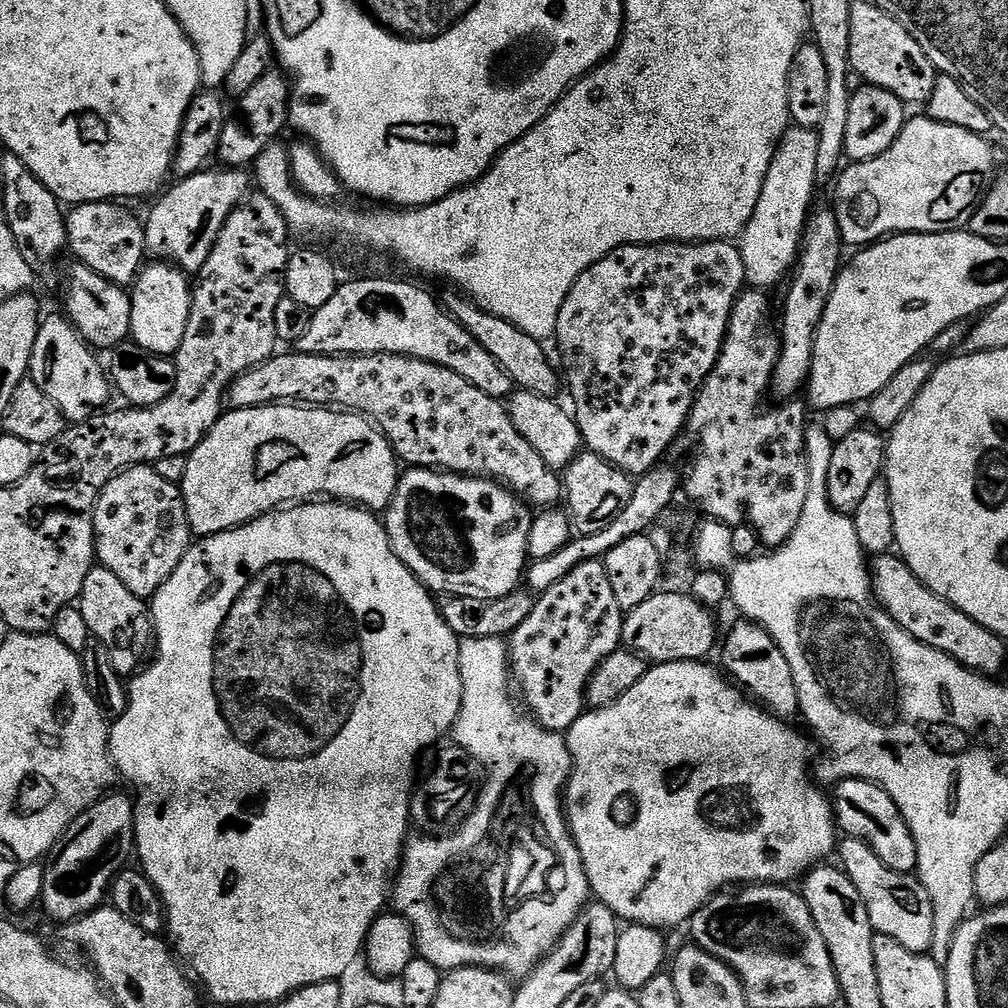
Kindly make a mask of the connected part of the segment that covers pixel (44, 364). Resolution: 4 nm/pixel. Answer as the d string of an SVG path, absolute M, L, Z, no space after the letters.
M45 315L41 319L28 371L31 380L62 410L65 421L81 424L109 407L110 380L105 365L96 361L97 353L82 339L72 321L60 316Z

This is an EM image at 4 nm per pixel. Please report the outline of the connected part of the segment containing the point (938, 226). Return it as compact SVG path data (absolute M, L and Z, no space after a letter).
M924 114L914 117L913 120L911 117L885 152L869 160L849 163L839 173L835 181L834 211L841 241L845 245L867 246L893 234L946 232L959 225L956 223L960 219L963 221L975 209L997 171L996 156L984 140L987 139L979 132L971 132L962 126L943 124Z

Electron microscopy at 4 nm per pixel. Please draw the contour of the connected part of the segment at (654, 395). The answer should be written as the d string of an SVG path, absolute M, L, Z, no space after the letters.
M710 240L694 244L623 244L622 247L606 254L606 258L590 266L590 270L586 270L577 278L570 294L566 294L566 302L562 302L554 344L560 347L560 356L564 359L566 392L572 395L571 407L574 409L576 424L580 428L583 447L587 451L598 454L603 460L627 472L633 478L645 476L650 469L661 463L665 457L664 451L675 442L676 435L680 431L681 433L685 431L696 395L719 360L719 354L727 336L731 310L737 297L745 291L745 288L746 281L740 249L735 243L727 240Z

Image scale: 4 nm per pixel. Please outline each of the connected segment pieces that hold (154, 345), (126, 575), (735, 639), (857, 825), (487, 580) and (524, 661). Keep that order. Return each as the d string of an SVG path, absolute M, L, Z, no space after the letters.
M152 262L141 271L130 288L132 313L131 339L138 346L159 356L175 357L182 346L182 334L186 334L186 322L190 318L193 285L179 268L167 262Z
M133 466L119 472L100 491L92 517L97 561L115 574L130 594L141 598L156 595L194 543L181 489L166 482L152 466Z
M743 618L737 621L737 624L722 636L725 668L723 671L755 703L763 706L772 715L781 718L789 718L788 716L792 715L795 717L800 710L800 699L794 686L794 674L790 674L790 662L786 662L786 654L778 650L778 644L762 626Z
M844 778L841 781L836 788L836 793L831 793L830 796L839 831L849 837L864 840L866 846L890 870L915 873L918 852L914 846L914 838L910 834L910 826L906 826L898 806L890 798L890 794L886 794L884 788L869 780Z
M409 467L407 471L397 479L396 493L386 509L388 537L400 561L436 594L497 600L517 591L530 560L527 542L534 516L529 505L491 478L457 476L431 468Z
M591 560L590 562L582 562L580 566L574 566L566 578L562 578L562 582L554 582L554 586L550 586L550 590L539 593L536 596L536 605L534 610L530 610L530 614L526 617L526 622L522 622L522 626L518 626L512 631L512 635L507 637L506 643L508 645L508 662L510 665L510 680L516 688L520 691L520 696L524 699L524 704L529 708L527 711L531 713L533 719L542 725L549 732L565 733L572 728L574 722L578 717L583 716L586 711L585 703L585 688L588 680L594 674L596 668L600 663L610 654L621 647L621 636L623 634L623 624L625 612L618 606L617 600L614 598L614 589L610 587L610 578L606 578L606 570L603 563L599 560Z

